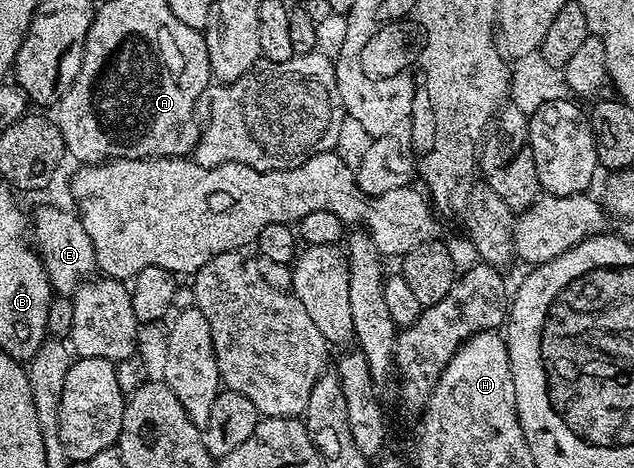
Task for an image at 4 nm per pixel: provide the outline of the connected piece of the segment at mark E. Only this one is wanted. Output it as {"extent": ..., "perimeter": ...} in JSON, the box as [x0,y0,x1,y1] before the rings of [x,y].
{"extent":[30,208,98,296],"perimeter":[[[40,208],[36,217],[33,215],[30,220],[30,236],[34,247],[44,261],[48,280],[61,296],[72,296],[98,268],[94,242],[90,242],[90,234],[86,234],[83,219],[73,212],[67,212],[64,208]]]}

